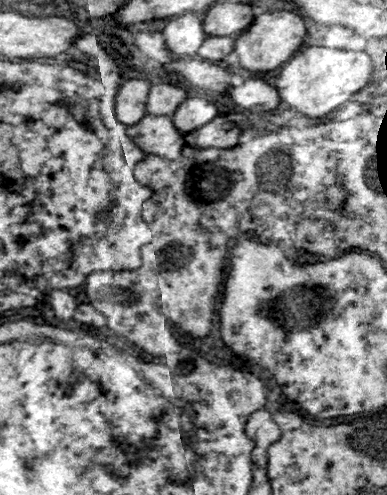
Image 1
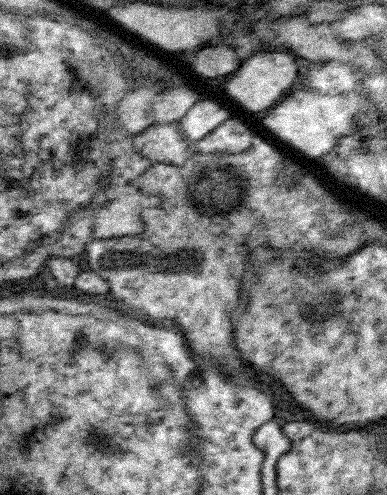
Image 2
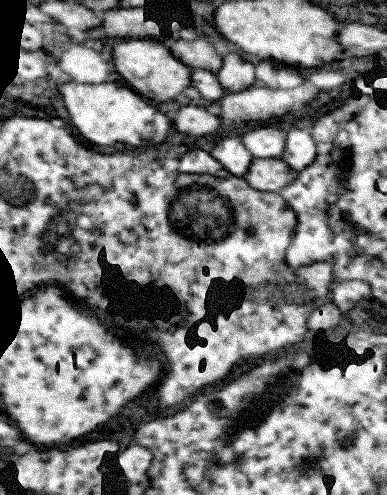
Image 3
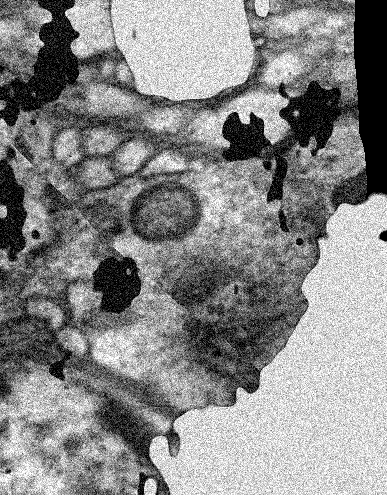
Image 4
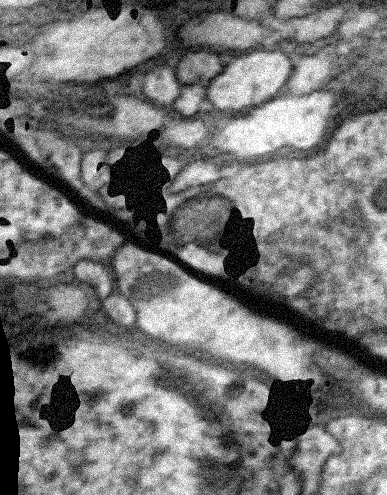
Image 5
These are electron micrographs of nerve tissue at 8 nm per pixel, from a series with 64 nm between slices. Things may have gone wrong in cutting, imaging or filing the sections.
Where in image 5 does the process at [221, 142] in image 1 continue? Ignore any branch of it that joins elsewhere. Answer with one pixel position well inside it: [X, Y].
[196, 173]

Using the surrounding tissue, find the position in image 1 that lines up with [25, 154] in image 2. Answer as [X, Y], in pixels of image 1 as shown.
[26, 180]

